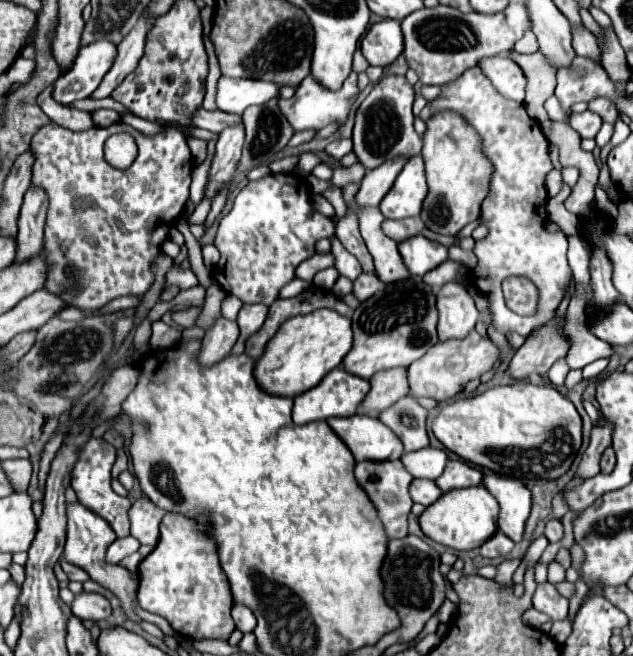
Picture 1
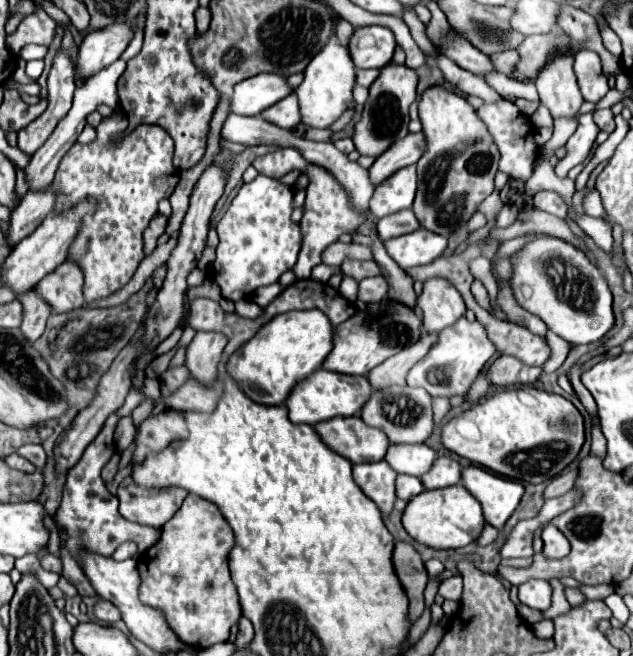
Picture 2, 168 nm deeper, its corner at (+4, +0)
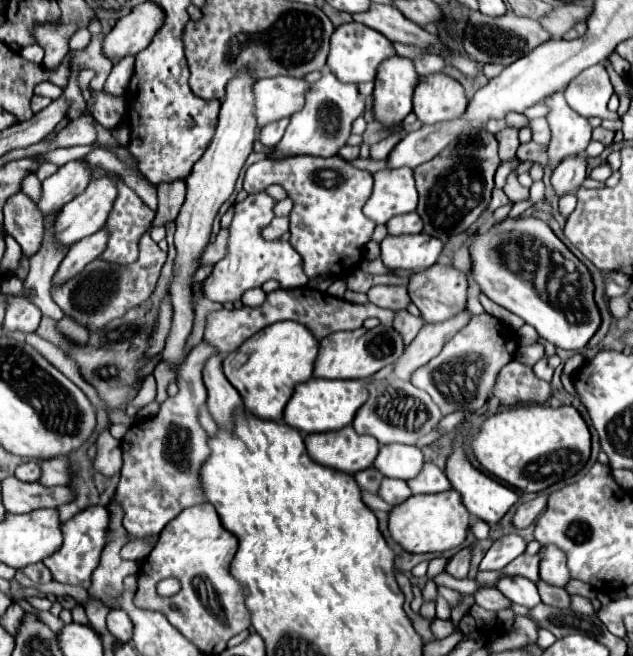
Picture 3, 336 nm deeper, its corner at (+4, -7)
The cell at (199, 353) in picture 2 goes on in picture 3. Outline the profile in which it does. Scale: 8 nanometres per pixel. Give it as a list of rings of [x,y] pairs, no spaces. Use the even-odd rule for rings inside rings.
[[[214,353],[214,355],[208,357],[208,361],[204,363],[202,379],[204,379],[206,391],[208,391],[206,405],[208,405],[214,421],[220,427],[228,429],[228,423],[232,423],[232,411],[236,407],[242,407],[242,397],[224,377],[220,353]]]

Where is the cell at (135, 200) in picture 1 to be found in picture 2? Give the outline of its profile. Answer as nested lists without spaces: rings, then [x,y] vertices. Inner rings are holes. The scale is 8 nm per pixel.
[[[114,110],[112,116],[102,118],[102,122],[96,126],[98,138],[92,144],[74,144],[68,154],[62,158],[60,168],[54,178],[54,188],[58,192],[56,208],[54,212],[62,212],[78,204],[84,196],[96,196],[98,208],[94,214],[86,216],[82,222],[82,228],[70,248],[70,258],[76,260],[84,270],[84,298],[86,302],[96,298],[106,298],[112,292],[120,290],[136,272],[138,264],[144,258],[142,252],[142,232],[146,230],[152,216],[158,214],[158,202],[162,198],[170,198],[178,184],[178,170],[172,166],[172,138],[158,126],[140,126],[132,134],[124,134],[128,128],[126,116],[122,116],[122,110]]]

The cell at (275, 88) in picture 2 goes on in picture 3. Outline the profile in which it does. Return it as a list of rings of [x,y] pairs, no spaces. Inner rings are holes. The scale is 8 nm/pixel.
[[[272,77],[254,83],[254,115],[258,127],[290,117],[304,105],[304,95],[310,85],[302,79]]]

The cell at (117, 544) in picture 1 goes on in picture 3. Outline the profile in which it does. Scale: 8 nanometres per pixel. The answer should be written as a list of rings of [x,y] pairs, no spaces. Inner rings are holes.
[[[132,541],[132,543],[126,543],[120,551],[120,557],[122,559],[134,559],[134,561],[142,561],[146,559],[146,555],[152,551],[152,545],[144,543],[144,541]]]

